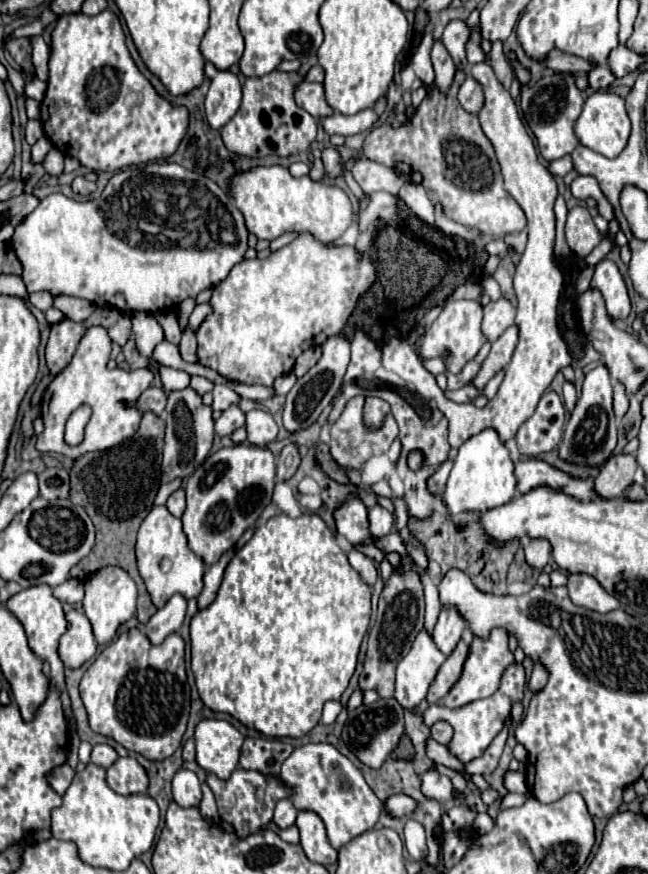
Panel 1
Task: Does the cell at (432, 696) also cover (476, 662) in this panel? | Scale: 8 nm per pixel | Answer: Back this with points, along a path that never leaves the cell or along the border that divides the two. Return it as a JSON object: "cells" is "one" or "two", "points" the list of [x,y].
{"cells":"two","points":[[442,701],[461,676],[470,644]]}

